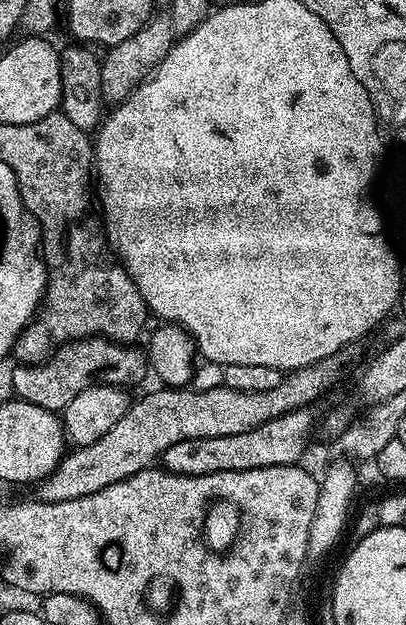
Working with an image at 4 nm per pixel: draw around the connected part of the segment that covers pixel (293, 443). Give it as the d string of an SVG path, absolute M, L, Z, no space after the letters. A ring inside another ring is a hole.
M297 408L286 416L272 418L256 430L244 434L228 434L224 438L196 438L188 442L176 442L164 450L160 464L168 472L177 476L203 476L232 470L256 470L264 466L284 466L298 464L306 452L306 443L310 440L310 431L314 428L314 416L310 408Z

